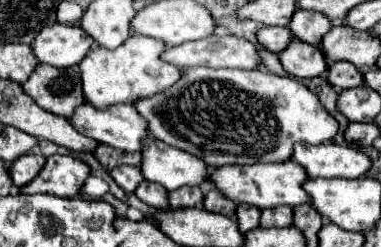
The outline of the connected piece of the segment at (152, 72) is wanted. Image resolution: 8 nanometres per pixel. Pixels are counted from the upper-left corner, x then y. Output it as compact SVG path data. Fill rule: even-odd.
M135 35L127 39L117 49L105 49L101 45L93 47L91 53L79 63L81 85L87 101L97 109L109 109L113 105L135 105L139 99L153 97L173 87L181 79L181 69L163 61L161 53L167 49L167 43Z

